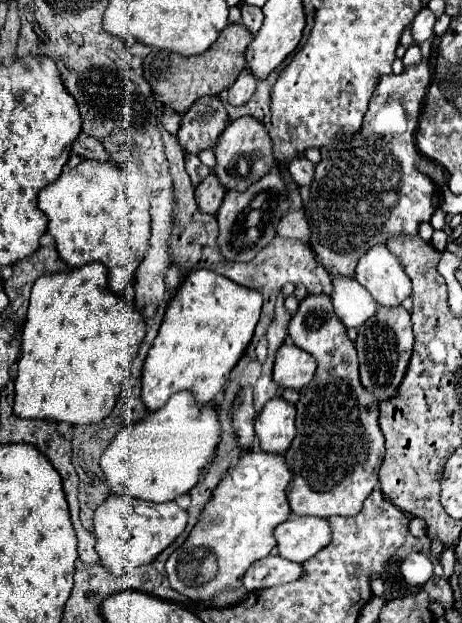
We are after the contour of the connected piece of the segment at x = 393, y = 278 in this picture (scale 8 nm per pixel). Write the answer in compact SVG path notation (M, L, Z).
M385 245L371 247L359 259L355 279L379 305L385 307L397 307L411 295L411 279L405 275L399 259Z

